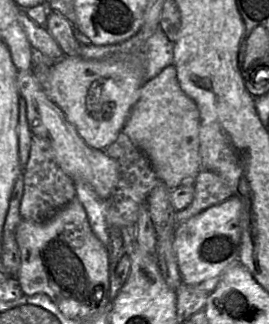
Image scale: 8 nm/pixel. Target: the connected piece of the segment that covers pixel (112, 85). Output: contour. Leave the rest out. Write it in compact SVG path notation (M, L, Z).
M127 54L115 59L92 60L63 56L55 61L43 89L64 113L79 136L91 147L105 150L116 141L145 79L143 60Z

